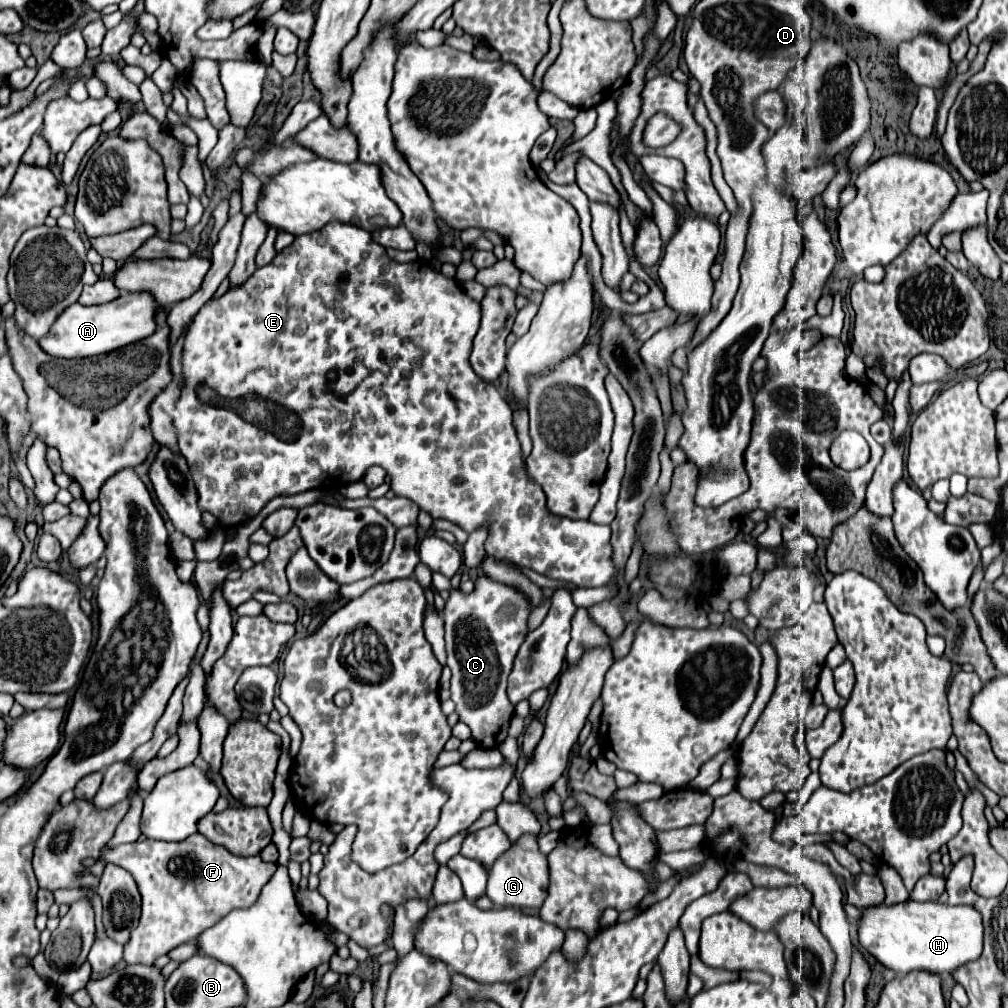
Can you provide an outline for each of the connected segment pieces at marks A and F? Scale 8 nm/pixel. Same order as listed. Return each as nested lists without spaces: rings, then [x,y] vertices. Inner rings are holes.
[[[122,293],[116,301],[84,307],[80,303],[70,305],[60,319],[56,319],[56,325],[52,325],[52,333],[40,341],[40,347],[50,353],[52,357],[64,357],[64,359],[78,359],[78,357],[96,357],[104,353],[112,353],[112,349],[126,347],[130,343],[142,341],[150,337],[156,331],[156,313],[160,305],[156,303],[152,293]]]
[[[200,833],[180,843],[144,839],[118,847],[104,847],[100,859],[124,867],[134,877],[142,895],[140,923],[124,945],[126,965],[152,965],[174,947],[196,941],[202,931],[216,925],[232,909],[252,907],[260,889],[276,871],[276,863],[266,863],[258,855],[236,857],[222,845],[210,843]]]

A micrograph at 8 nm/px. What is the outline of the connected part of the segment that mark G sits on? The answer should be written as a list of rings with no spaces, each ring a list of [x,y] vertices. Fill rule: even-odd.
[[[524,835],[492,867],[492,873],[488,875],[486,895],[490,897],[490,901],[496,907],[530,907],[530,909],[540,909],[544,905],[544,899],[548,897],[548,885],[550,885],[548,857],[540,853],[534,835]]]

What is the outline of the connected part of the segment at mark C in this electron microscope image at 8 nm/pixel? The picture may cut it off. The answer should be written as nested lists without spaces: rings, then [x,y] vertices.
[[[488,575],[476,579],[472,593],[450,591],[452,595],[444,607],[444,623],[448,667],[452,669],[452,701],[456,703],[460,721],[472,729],[478,747],[492,749],[506,739],[514,715],[514,705],[506,695],[506,679],[520,645],[530,633],[528,617],[532,603],[520,589],[498,583]]]

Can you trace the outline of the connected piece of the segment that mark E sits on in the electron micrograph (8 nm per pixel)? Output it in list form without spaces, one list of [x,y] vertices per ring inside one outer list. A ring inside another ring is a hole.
[[[330,221],[328,225],[324,225],[324,229],[316,233],[296,237],[292,245],[282,249],[282,261],[276,259],[256,269],[242,285],[234,285],[222,297],[210,299],[200,309],[200,313],[194,317],[194,323],[186,331],[182,349],[182,385],[180,385],[180,397],[176,401],[174,427],[178,431],[178,447],[186,457],[190,473],[194,477],[200,511],[212,513],[224,529],[238,529],[240,525],[256,517],[264,509],[264,505],[274,497],[296,495],[310,489],[332,489],[350,485],[354,481],[360,481],[368,471],[368,467],[378,465],[390,475],[390,488],[395,495],[412,499],[432,519],[452,521],[466,533],[472,533],[480,525],[486,525],[488,529],[488,539],[484,543],[486,555],[496,559],[508,559],[520,567],[528,567],[540,575],[564,581],[574,587],[606,585],[614,573],[614,565],[610,561],[612,555],[610,527],[592,523],[588,519],[560,517],[548,511],[544,491],[526,473],[520,441],[516,437],[516,429],[512,423],[512,409],[506,405],[504,397],[492,383],[476,377],[476,371],[470,365],[472,341],[478,331],[478,323],[480,323],[480,303],[470,299],[462,291],[458,281],[448,279],[442,273],[434,273],[428,263],[422,263],[422,259],[412,263],[396,263],[388,259],[384,247],[374,243],[368,231],[356,229],[356,225],[348,225],[344,221]],[[250,393],[256,393],[264,399],[270,399],[272,403],[282,405],[284,417],[274,421],[268,429],[260,429],[256,425],[242,421],[234,411],[226,409],[222,403],[216,403],[216,397],[236,399]]]

